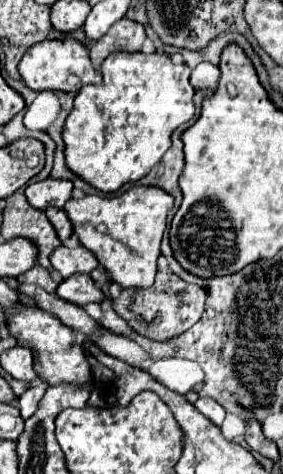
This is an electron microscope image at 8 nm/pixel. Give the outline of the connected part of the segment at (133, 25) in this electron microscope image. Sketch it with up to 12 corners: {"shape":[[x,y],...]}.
{"shape":[[122,18],[90,48],[100,68],[112,52],[140,52],[144,28]]}

